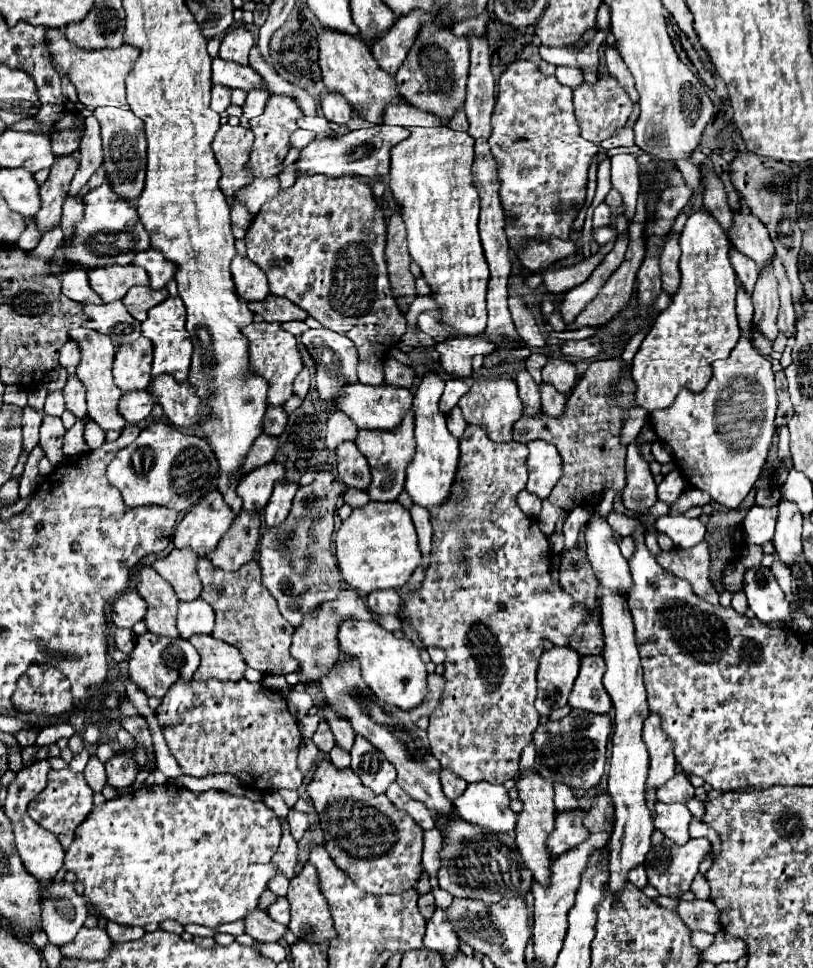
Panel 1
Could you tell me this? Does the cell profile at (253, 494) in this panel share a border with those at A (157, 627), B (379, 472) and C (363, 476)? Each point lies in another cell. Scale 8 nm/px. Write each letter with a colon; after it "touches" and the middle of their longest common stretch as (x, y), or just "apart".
A: apart
B: apart
C: apart

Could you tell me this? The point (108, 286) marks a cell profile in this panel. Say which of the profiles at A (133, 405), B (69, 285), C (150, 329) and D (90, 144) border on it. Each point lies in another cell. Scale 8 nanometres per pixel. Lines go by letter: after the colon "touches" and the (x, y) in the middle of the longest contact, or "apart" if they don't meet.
A: apart
B: touches (93, 288)
C: apart
D: apart

